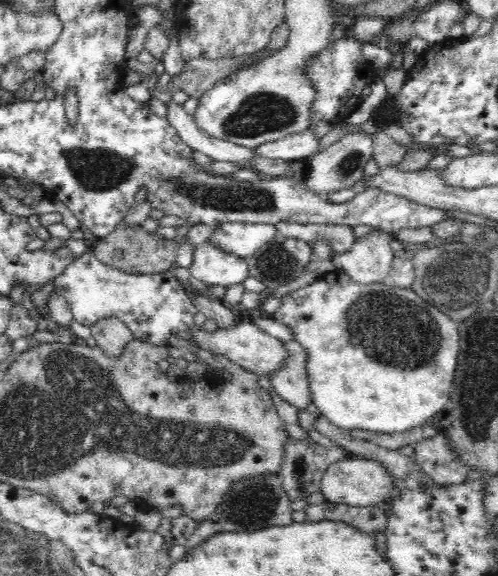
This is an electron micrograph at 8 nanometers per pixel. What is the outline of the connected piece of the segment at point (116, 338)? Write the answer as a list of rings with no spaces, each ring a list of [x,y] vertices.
[[[102,317],[90,325],[91,336],[97,341],[97,346],[110,357],[122,353],[124,346],[135,337],[128,326],[118,317]]]

